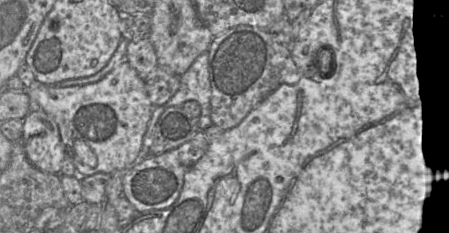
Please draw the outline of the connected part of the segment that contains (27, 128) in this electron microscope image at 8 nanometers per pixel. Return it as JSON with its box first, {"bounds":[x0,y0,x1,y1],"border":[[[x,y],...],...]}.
{"bounds":[20,110,66,174],"border":[[[32,110],[23,120],[20,140],[28,161],[37,169],[60,174],[66,158],[58,125],[42,110]]]}

